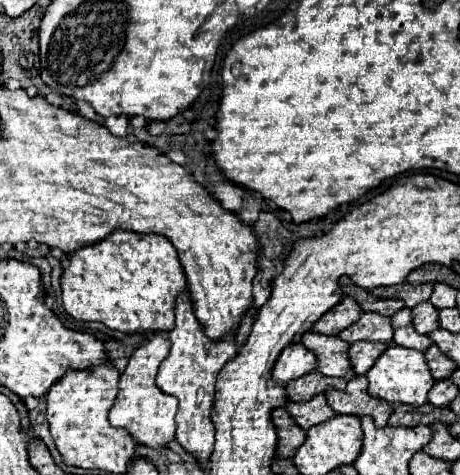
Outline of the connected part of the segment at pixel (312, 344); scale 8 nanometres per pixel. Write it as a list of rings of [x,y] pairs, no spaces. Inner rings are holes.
[[[307,332],[301,342],[315,352],[319,372],[323,372],[325,376],[341,376],[345,380],[353,380],[353,376],[357,376],[349,362],[349,344],[339,336]]]

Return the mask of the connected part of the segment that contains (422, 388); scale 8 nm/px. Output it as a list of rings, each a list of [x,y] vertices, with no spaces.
[[[389,346],[381,354],[381,358],[373,364],[367,378],[369,378],[369,394],[371,396],[391,402],[391,404],[411,404],[411,406],[425,404],[427,394],[435,384],[431,372],[429,372],[429,366],[425,362],[425,354],[419,350],[403,348],[403,346]]]

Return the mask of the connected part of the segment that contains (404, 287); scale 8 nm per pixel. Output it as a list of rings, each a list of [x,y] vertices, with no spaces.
[[[407,282],[397,284],[397,286],[381,286],[381,288],[371,290],[371,294],[379,296],[379,298],[399,298],[399,300],[403,300],[403,304],[407,308],[413,308],[419,302],[427,302],[431,292],[433,292],[431,284],[413,286],[413,284],[407,284]]]

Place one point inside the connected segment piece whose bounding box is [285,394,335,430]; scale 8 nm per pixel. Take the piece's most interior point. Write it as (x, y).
(306, 414)

